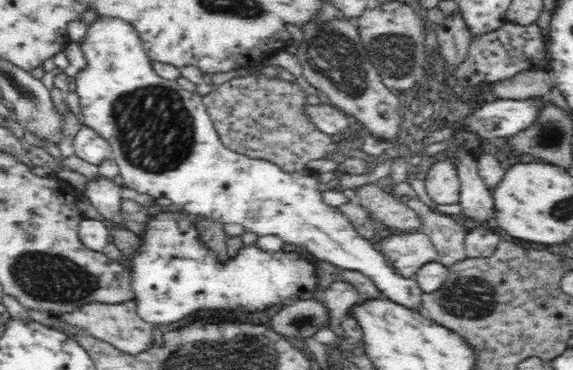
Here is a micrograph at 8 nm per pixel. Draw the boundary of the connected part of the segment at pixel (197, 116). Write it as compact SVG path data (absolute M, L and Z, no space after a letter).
M116 20L115 23L99 23L99 21L96 21L92 26L88 28L89 32L87 32L87 38L85 38L84 43L82 44L82 50L85 54L85 57L87 58L88 61L88 67L84 69L82 72L80 72L76 76L76 85L75 85L75 91L80 97L80 107L81 107L81 112L83 114L83 122L84 125L91 127L91 129L95 129L101 137L105 138L110 145L112 146L112 150L114 151L114 160L116 163L120 166L120 175L123 177L124 184L127 188L131 188L131 190L135 190L135 192L139 192L139 194L145 194L145 196L153 196L153 198L167 198L167 200L171 200L171 204L175 204L175 206L179 206L182 212L185 212L185 214L192 215L194 214L195 216L201 216L201 218L205 218L205 220L211 220L211 222L217 222L217 224L239 224L241 228L243 228L244 232L251 232L251 234L257 234L257 236L277 236L277 238L281 239L281 243L287 244L289 248L293 248L295 252L299 252L299 254L307 254L311 260L315 260L315 262L329 262L329 264L333 264L333 266L337 266L337 268L342 268L345 270L349 271L355 271L359 272L363 276L367 276L367 280L373 284L373 286L382 294L382 297L384 298L389 298L391 301L395 301L396 303L399 303L400 305L406 306L407 308L410 309L416 309L416 305L418 304L419 301L419 296L421 296L421 287L418 285L418 282L414 278L407 278L400 276L399 274L396 274L394 272L394 269L392 268L391 265L389 265L386 260L383 260L383 254L379 254L377 250L375 250L375 246L371 246L371 242L368 241L363 235L360 234L360 232L355 228L354 223L352 220L340 209L340 207L337 206L331 206L330 204L327 204L325 202L325 199L323 198L323 189L320 188L322 185L321 181L321 176L311 176L309 173L309 169L306 168L281 168L280 165L275 164L273 161L268 161L268 160L263 160L263 159L258 159L247 155L242 155L239 152L235 152L233 149L227 148L224 145L224 142L221 141L221 136L219 133L217 133L216 126L213 125L212 118L209 116L208 112L205 112L205 105L201 103L202 97L196 94L195 92L190 92L186 91L182 87L179 86L179 84L176 81L172 80L165 80L164 78L161 78L160 76L157 76L157 74L153 71L153 68L150 66L150 61L149 58L143 53L143 50L141 48L141 45L139 43L138 35L137 32L134 31L133 28L130 27L129 24L122 23L121 20Z

